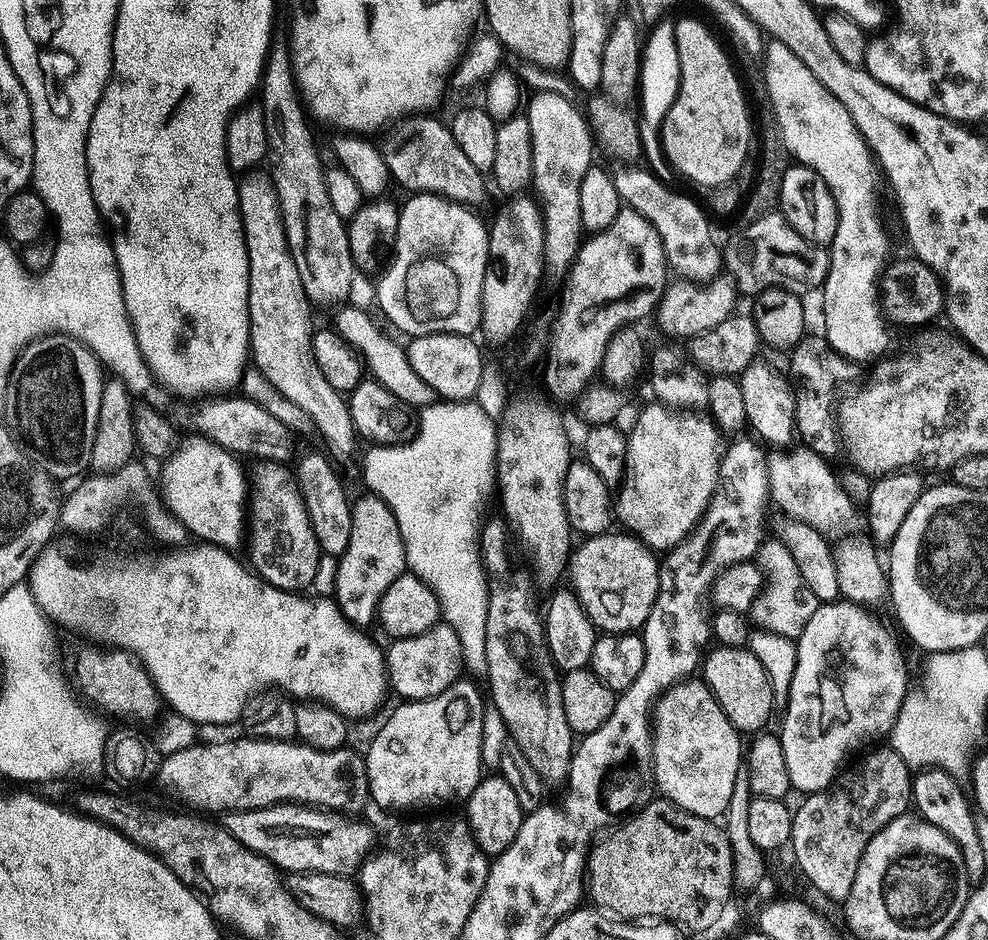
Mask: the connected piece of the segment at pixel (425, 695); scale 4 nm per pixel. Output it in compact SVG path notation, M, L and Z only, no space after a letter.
M441 622L422 634L411 636L410 638L402 638L401 640L393 639L391 643L392 645L386 648L388 683L391 691L393 693L396 691L400 698L405 701L429 700L445 692L454 681L461 679L464 655L462 654L462 646L458 642L458 634L454 634L454 630L450 625Z

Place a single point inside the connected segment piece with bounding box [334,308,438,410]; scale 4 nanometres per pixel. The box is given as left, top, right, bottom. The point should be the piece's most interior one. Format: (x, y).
(389, 364)

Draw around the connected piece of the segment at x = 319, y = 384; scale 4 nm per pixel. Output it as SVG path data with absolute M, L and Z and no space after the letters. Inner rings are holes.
M247 175L238 186L240 221L248 255L248 339L255 367L281 394L313 420L318 436L324 439L327 455L337 465L356 452L356 427L350 418L348 401L318 370L312 349L312 309L294 258L288 252L288 239L282 222L278 194L267 175Z

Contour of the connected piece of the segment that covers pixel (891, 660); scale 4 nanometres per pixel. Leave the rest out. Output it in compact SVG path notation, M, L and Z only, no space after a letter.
M821 603L795 641L796 669L778 735L786 754L786 770L790 770L790 782L797 793L821 792L836 779L845 763L843 760L855 748L871 745L875 736L887 737L896 725L904 697L909 695L904 656L891 634L868 612L871 611L858 604Z

